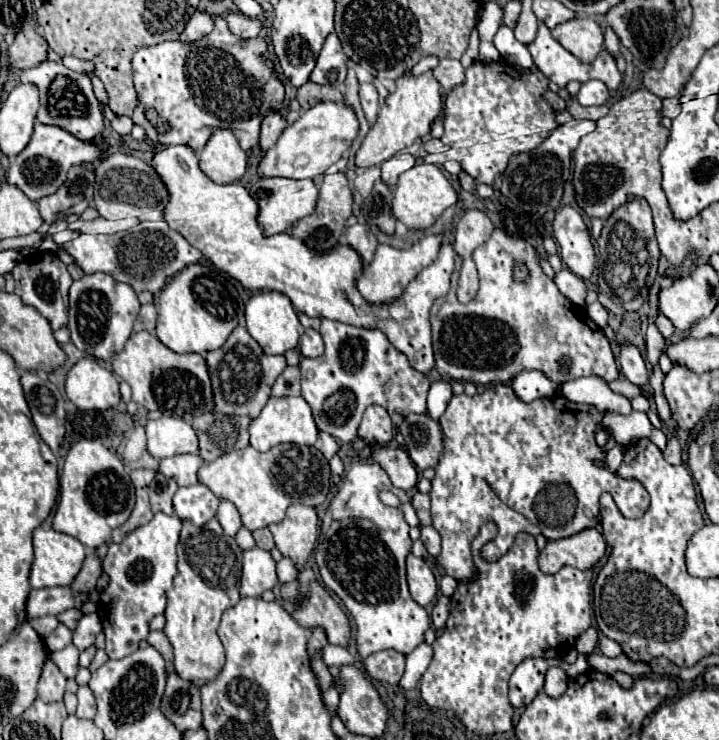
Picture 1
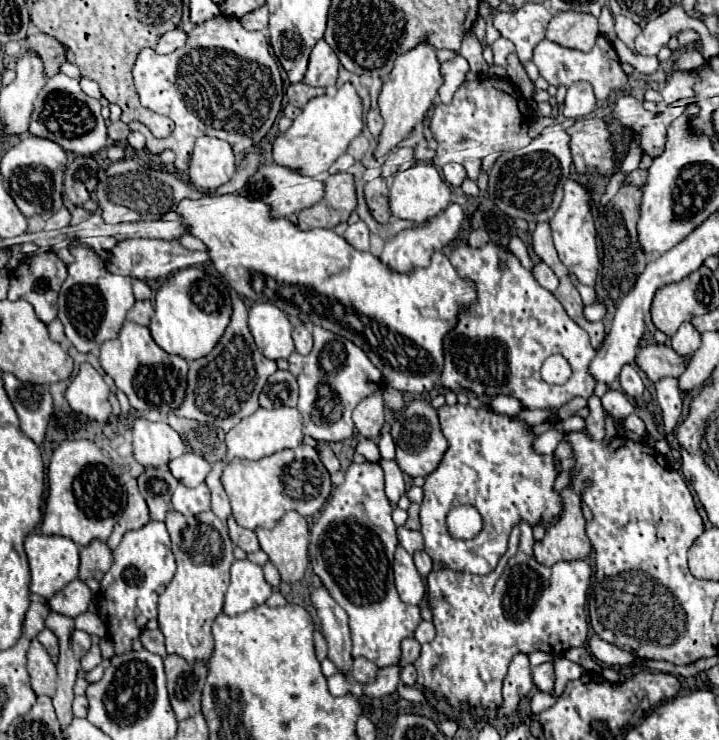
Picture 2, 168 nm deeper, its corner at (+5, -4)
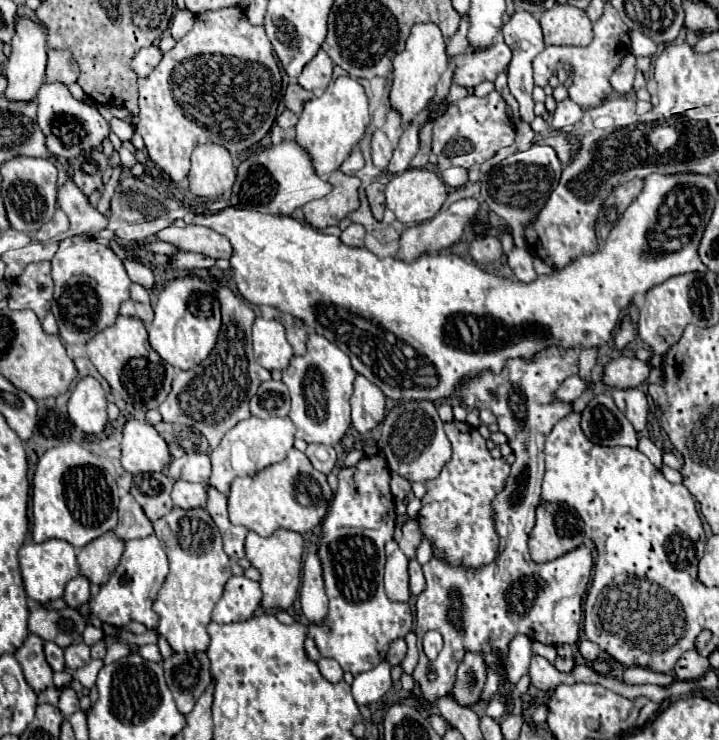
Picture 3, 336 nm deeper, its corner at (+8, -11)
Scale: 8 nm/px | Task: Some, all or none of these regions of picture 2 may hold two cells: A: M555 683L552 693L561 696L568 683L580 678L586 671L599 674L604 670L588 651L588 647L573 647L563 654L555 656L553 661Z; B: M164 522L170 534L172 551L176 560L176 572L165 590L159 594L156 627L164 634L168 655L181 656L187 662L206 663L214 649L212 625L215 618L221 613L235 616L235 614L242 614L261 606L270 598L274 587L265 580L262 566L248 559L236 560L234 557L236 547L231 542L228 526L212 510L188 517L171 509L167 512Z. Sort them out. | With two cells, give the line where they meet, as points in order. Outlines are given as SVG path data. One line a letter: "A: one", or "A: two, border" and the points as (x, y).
A: two, border (563, 655), (575, 662), (586, 670)
B: two, border (235, 558), (229, 568), (229, 582), (223, 598), (222, 612)

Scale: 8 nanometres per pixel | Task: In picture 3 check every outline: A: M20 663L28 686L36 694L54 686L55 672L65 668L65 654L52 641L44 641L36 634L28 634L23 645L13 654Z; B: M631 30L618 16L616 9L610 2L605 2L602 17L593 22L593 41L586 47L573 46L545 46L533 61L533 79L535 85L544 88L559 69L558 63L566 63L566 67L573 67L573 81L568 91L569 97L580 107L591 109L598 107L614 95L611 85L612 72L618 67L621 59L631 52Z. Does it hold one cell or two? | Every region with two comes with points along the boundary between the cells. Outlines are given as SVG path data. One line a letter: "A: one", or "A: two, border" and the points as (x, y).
A: two, border (44, 641), (42, 645), (43, 655), (45, 661), (54, 672)
B: one

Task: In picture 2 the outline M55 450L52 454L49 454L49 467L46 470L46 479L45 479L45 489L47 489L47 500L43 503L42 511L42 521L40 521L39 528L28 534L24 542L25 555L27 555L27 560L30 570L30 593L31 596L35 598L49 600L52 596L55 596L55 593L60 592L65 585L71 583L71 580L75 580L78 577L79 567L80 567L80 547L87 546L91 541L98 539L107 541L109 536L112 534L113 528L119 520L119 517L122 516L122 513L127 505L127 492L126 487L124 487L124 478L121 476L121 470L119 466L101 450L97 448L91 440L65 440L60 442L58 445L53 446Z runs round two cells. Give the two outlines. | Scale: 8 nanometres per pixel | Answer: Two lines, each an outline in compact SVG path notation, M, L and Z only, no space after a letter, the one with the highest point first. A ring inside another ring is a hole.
M65 440L52 449L55 452L49 454L46 470L47 500L43 503L42 521L38 528L40 533L71 538L79 547L87 546L95 539L107 541L127 505L126 487L119 466L91 440Z
M39 529L28 534L24 542L25 555L30 570L30 593L35 598L49 600L65 585L78 577L80 547L65 536L45 535Z

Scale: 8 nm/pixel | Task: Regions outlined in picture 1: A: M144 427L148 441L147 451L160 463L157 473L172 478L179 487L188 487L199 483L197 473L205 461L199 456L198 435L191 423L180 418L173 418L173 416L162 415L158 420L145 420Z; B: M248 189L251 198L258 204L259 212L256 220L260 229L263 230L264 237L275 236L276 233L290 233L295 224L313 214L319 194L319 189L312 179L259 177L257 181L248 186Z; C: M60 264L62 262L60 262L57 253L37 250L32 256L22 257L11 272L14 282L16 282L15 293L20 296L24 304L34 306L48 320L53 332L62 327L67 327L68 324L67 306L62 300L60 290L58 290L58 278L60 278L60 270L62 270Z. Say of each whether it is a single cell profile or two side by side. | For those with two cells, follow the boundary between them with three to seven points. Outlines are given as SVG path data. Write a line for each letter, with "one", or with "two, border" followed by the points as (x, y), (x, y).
A: two, border (198, 455), (182, 453), (158, 460)
B: one
C: one

